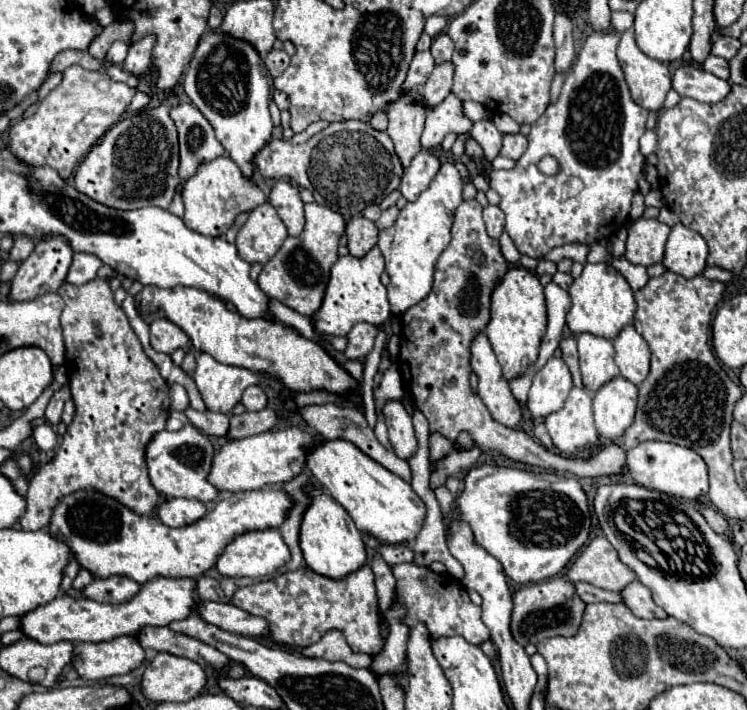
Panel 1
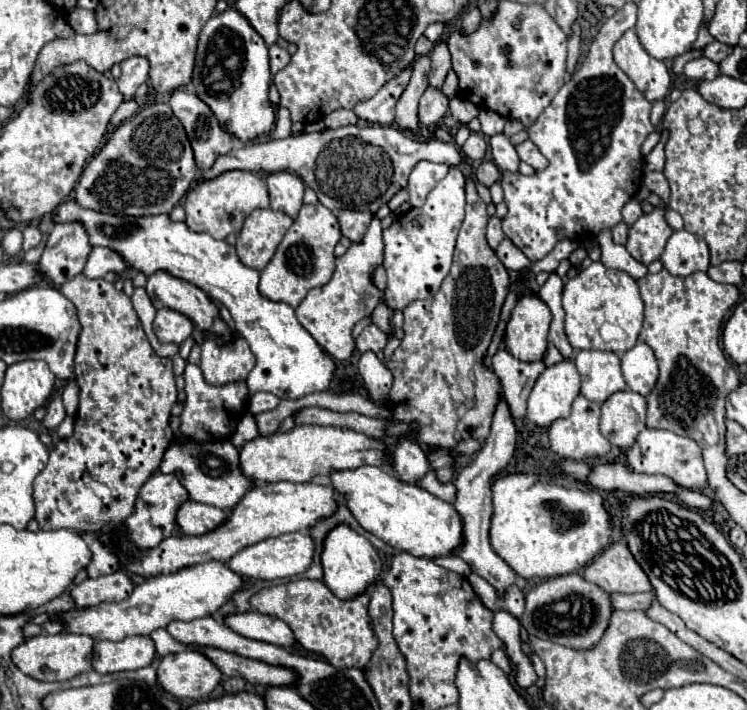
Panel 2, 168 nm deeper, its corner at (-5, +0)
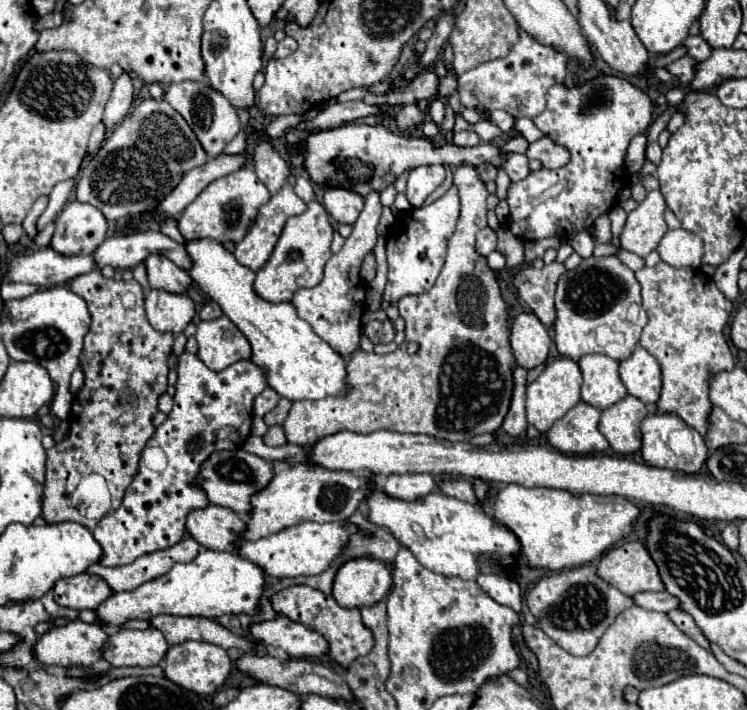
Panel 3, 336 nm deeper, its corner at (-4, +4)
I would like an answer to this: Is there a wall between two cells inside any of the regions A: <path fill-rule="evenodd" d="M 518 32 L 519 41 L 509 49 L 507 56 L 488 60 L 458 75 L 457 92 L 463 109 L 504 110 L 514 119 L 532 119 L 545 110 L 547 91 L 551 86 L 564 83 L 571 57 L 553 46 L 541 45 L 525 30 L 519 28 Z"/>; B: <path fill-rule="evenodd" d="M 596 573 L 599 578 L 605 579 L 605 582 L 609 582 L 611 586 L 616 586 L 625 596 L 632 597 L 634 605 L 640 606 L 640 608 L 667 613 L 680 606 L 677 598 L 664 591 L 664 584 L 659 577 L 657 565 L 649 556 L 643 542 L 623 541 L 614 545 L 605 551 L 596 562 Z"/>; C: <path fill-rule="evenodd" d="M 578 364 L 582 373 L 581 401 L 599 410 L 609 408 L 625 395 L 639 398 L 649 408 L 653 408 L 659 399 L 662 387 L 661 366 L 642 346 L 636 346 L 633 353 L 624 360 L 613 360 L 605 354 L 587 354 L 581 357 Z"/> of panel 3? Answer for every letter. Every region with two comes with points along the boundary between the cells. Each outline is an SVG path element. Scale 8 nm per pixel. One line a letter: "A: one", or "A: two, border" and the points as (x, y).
A: one
B: two, border (663, 591), (638, 591), (632, 597)
C: two, border (618, 361), (617, 371), (628, 394)

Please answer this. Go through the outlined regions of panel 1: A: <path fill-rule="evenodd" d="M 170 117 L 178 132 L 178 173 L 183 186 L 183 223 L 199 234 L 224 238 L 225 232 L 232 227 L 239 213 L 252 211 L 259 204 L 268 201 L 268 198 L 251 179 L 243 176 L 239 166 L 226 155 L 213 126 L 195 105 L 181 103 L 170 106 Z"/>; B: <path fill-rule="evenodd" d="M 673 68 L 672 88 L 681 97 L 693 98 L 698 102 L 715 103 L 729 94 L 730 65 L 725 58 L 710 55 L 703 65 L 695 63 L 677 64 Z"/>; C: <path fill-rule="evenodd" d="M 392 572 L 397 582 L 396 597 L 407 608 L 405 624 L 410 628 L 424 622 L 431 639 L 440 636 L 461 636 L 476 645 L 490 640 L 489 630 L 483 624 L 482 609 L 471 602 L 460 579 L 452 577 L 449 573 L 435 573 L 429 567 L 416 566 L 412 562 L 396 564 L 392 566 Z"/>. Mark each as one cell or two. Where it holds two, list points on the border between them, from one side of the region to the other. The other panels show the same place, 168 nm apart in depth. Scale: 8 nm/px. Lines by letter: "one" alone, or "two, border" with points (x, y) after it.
A: two, border (225, 155), (218, 155), (208, 161), (203, 161), (189, 177), (182, 181)
B: two, border (702, 66), (706, 71), (727, 80)
C: one

